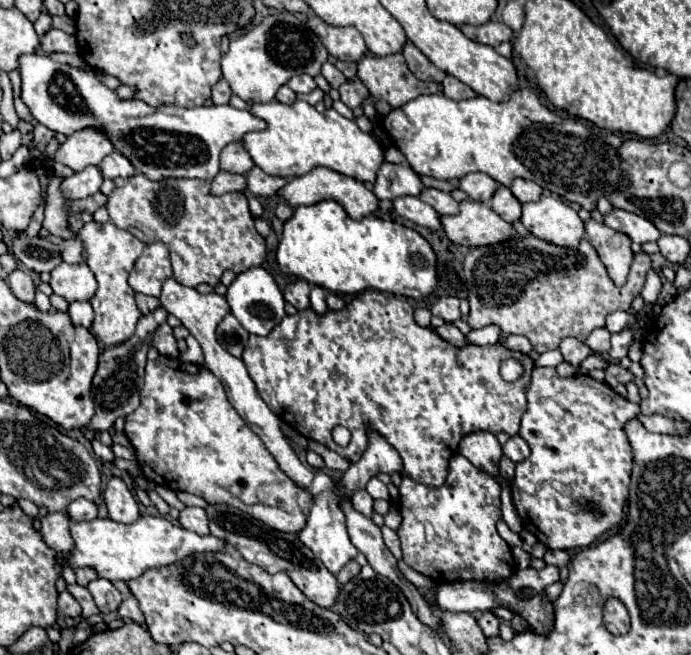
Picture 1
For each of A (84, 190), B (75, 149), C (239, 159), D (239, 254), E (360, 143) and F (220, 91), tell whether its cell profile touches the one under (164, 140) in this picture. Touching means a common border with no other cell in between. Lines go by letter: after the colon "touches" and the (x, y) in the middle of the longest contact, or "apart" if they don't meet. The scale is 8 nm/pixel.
A: apart
B: touches (98, 131)
C: touches (222, 149)
D: touches (171, 177)
E: touches (254, 130)
F: touches (220, 104)

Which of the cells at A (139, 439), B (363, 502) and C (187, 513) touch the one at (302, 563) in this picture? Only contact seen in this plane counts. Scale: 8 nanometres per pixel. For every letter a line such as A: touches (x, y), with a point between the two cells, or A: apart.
A: touches (274, 528)
B: apart
C: touches (207, 520)

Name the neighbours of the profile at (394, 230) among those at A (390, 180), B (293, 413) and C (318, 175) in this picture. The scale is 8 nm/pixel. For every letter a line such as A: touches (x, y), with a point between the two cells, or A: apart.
A: apart
B: touches (382, 291)
C: touches (340, 205)

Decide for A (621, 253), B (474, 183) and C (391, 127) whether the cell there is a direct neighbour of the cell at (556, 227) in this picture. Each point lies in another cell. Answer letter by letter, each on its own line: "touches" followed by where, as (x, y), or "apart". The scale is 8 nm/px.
A: touches (584, 230)
B: apart
C: touches (562, 199)

